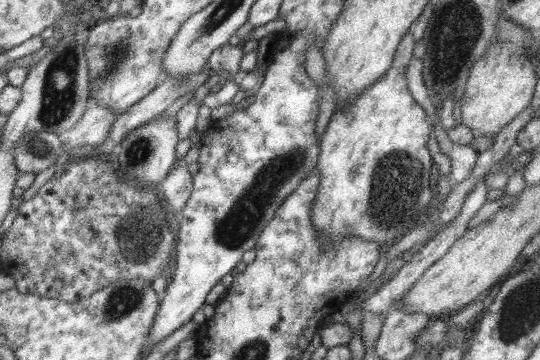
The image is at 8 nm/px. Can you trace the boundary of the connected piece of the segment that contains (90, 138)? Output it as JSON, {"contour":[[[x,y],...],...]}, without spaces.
{"contour":[[[87,107],[83,110],[79,122],[58,135],[61,141],[60,151],[74,153],[82,145],[96,145],[109,138],[109,126],[117,118],[117,113],[107,107]]]}

